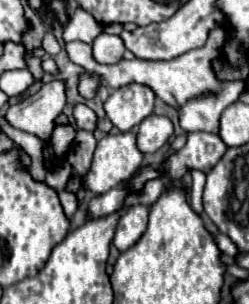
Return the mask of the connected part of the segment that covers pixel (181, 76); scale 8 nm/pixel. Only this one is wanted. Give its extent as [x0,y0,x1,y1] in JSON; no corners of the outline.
[66,27,226,107]

